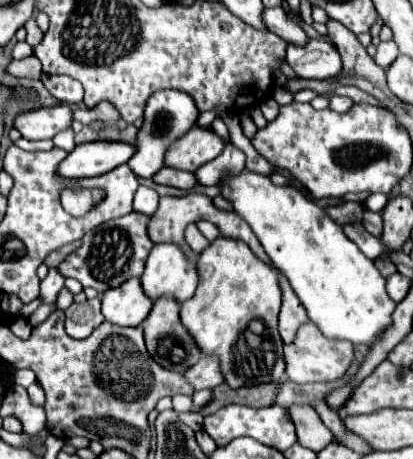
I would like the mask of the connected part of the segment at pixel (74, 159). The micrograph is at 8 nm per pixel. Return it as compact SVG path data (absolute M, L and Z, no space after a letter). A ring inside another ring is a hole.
M90 141L76 149L60 163L62 177L96 177L126 163L136 147L124 141Z

